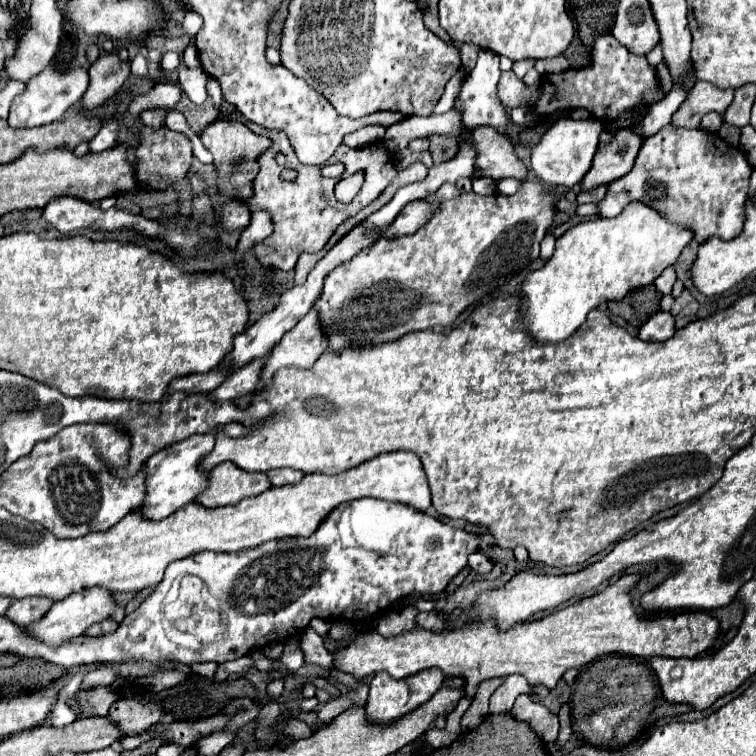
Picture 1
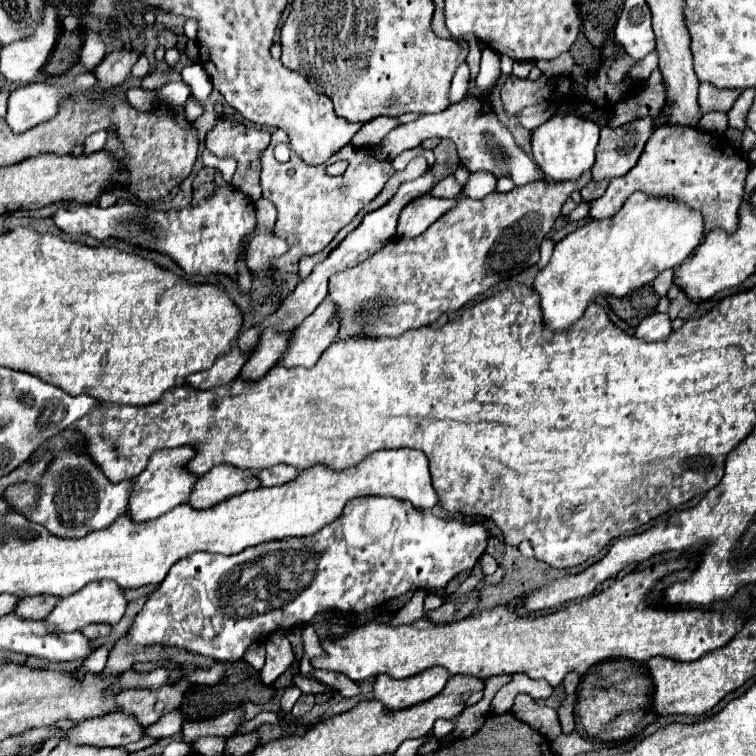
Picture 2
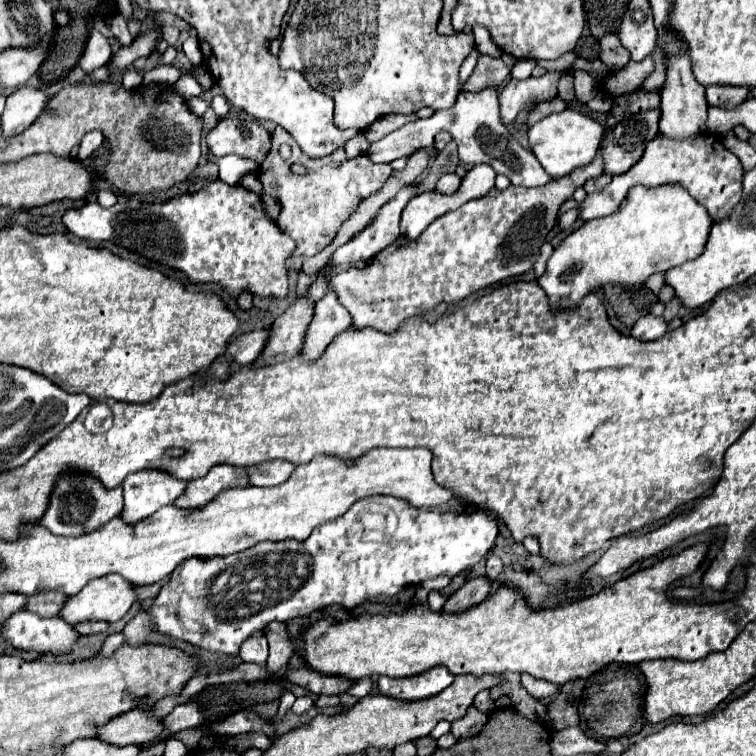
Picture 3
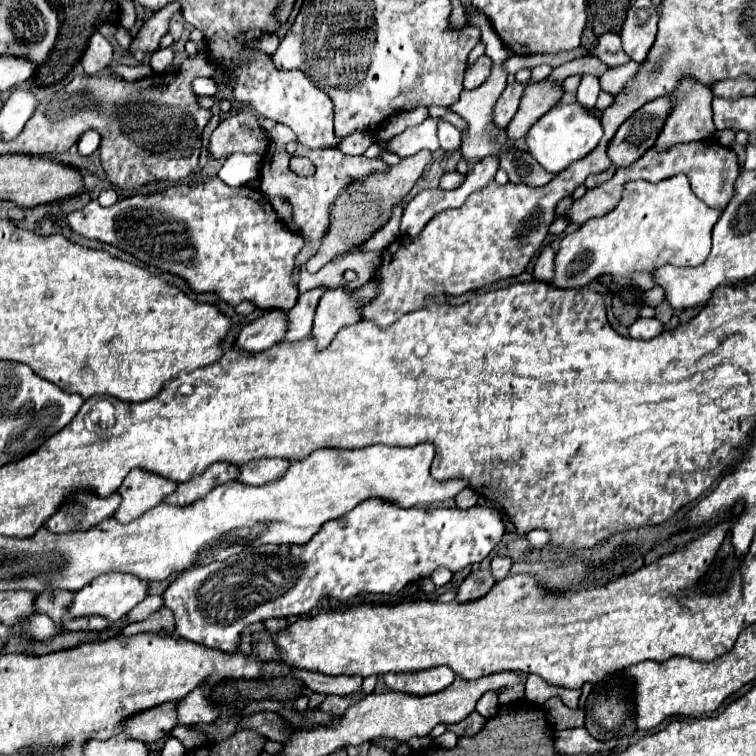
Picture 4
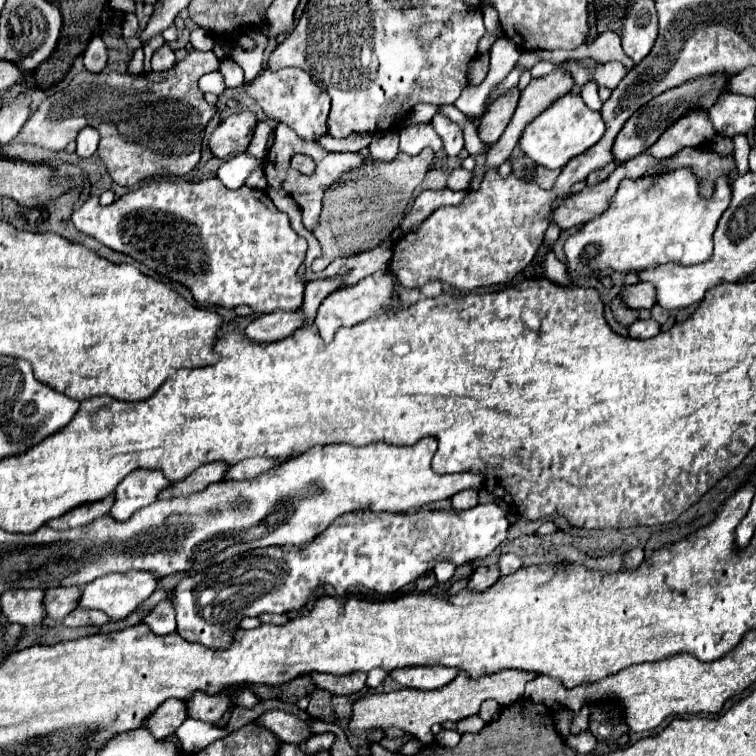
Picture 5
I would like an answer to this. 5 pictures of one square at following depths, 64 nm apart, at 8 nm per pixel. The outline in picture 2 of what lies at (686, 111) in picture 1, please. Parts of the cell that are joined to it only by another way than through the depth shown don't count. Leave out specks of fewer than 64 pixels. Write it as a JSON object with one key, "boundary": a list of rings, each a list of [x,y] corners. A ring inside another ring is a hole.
{"boundary":[[[700,84],[700,94],[698,94],[698,102],[700,102],[700,108],[702,108],[702,114],[704,112],[710,112],[710,110],[720,110],[720,112],[728,112],[732,108],[732,104],[736,102],[736,98],[740,96],[740,90],[720,90],[720,88],[714,88],[712,84]]]}

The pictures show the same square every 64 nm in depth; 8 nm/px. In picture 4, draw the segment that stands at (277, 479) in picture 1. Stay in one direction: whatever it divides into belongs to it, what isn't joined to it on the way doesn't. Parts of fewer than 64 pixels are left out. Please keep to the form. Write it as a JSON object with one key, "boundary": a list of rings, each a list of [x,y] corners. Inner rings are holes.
{"boundary":[[[266,458],[266,460],[256,460],[240,466],[240,482],[244,484],[266,484],[274,478],[278,478],[286,468],[288,460],[282,458]]]}

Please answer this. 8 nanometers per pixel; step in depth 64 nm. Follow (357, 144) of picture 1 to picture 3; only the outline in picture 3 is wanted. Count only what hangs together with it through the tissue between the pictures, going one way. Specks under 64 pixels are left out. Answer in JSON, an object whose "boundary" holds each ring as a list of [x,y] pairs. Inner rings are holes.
{"boundary":[[[394,114],[394,116],[384,116],[384,118],[380,118],[380,120],[376,120],[366,132],[364,132],[364,136],[368,138],[368,142],[376,142],[376,140],[380,140],[380,138],[384,138],[384,136],[388,136],[390,132],[394,132],[394,130],[398,130],[398,128],[402,128],[404,124],[408,124],[408,122],[414,122],[418,116],[416,114],[408,114],[408,116],[404,116],[404,114]]]}

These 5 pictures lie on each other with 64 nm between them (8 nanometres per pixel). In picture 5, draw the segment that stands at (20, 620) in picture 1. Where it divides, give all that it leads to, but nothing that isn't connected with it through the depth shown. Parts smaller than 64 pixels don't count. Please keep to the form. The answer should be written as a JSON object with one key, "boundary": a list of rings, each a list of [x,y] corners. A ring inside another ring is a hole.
{"boundary":[[[50,588],[44,596],[46,614],[54,620],[62,620],[68,616],[80,602],[82,588]]]}

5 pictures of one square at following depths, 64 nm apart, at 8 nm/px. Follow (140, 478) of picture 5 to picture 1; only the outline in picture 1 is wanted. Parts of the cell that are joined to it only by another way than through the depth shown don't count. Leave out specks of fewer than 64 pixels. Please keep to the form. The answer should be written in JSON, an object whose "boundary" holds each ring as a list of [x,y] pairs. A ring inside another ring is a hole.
{"boundary":[[[208,432],[202,436],[196,434],[178,444],[172,444],[170,448],[164,448],[148,458],[148,462],[146,462],[146,496],[138,508],[142,512],[142,516],[146,516],[146,520],[160,520],[164,516],[170,516],[178,508],[194,502],[194,498],[208,484],[208,474],[200,472],[196,468],[196,464],[200,462],[200,458],[204,458],[214,448],[214,442],[216,442],[214,432]]]}

